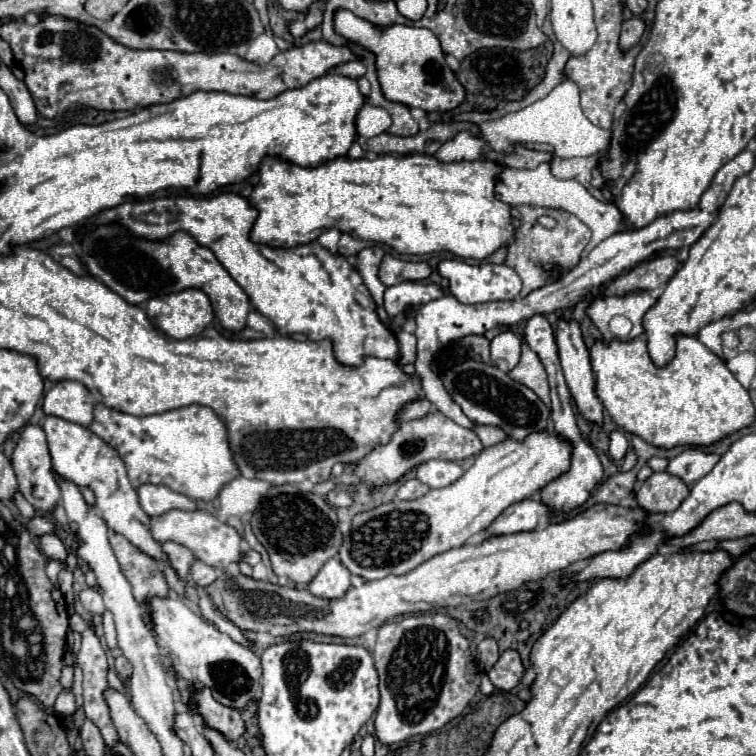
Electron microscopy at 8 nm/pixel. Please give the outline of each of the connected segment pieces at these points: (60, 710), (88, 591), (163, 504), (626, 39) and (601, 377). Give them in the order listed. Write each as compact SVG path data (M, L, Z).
M64 690L60 696L58 696L58 700L56 700L56 704L54 704L54 712L58 714L58 716L70 716L70 714L74 714L74 710L76 710L76 702L74 702L74 694L72 694L72 690Z
M84 588L82 592L78 592L78 602L82 604L82 608L92 614L92 616L102 616L106 612L106 606L102 602L102 596L94 590L94 588Z
M142 484L136 488L136 494L138 494L142 510L148 516L160 516L172 508L180 508L180 510L196 510L198 508L194 500L190 500L188 496L178 494L162 484Z
M640 18L626 20L626 22L622 24L622 32L620 32L620 44L618 44L618 48L620 48L622 52L630 50L632 46L638 44L638 40L640 40L642 34L644 34L644 22L642 22Z
M680 336L676 356L664 368L652 364L644 338L628 342L612 340L610 344L596 342L590 350L590 360L592 370L596 374L596 396L600 398L610 418L620 428L640 436L652 446L710 446L754 422L754 404L748 396L748 390L734 378L734 374L726 368L724 360L718 358L712 350L708 350L696 336Z

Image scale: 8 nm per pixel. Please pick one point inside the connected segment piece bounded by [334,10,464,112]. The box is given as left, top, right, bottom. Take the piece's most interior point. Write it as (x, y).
(410, 65)

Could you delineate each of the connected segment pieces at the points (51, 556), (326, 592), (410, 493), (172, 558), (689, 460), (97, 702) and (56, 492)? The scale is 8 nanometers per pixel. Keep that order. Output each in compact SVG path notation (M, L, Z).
M42 534L40 536L40 548L48 560L58 560L62 566L66 566L68 552L66 552L64 542L56 534Z
M330 558L308 586L308 590L314 596L326 600L342 598L348 592L348 588L350 588L350 572L346 570L346 566L342 566L338 558Z
M410 478L410 480L406 480L406 482L398 488L396 498L398 498L398 500L416 500L416 498L424 496L428 490L430 490L430 488L428 488L426 484L422 484L422 482L416 480L416 478Z
M164 542L162 544L162 550L170 562L170 566L176 570L176 574L184 580L188 576L188 570L190 570L190 564L194 560L194 554L182 546L182 544L176 544L176 542Z
M692 448L692 450L686 450L682 454L678 454L676 458L672 458L666 466L668 474L672 476L678 476L680 480L684 480L688 486L698 482L702 476L706 476L714 464L718 462L720 456L716 454L704 454L702 450L698 448Z
M90 628L80 634L80 642L80 652L74 656L74 662L80 664L84 672L84 712L86 718L100 728L106 746L112 748L118 734L110 718L110 708L104 700L104 692L108 690L106 650Z
M26 426L24 432L20 434L20 440L14 448L14 456L12 456L12 466L18 478L18 490L22 492L22 496L42 514L50 514L58 504L60 504L60 488L52 476L52 462L50 462L50 454L48 454L48 446L46 446L46 434L40 426Z

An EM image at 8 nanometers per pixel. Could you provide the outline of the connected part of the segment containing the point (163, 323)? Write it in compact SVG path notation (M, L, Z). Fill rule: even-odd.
M198 288L150 298L146 314L154 326L176 340L200 334L214 318L208 296Z

